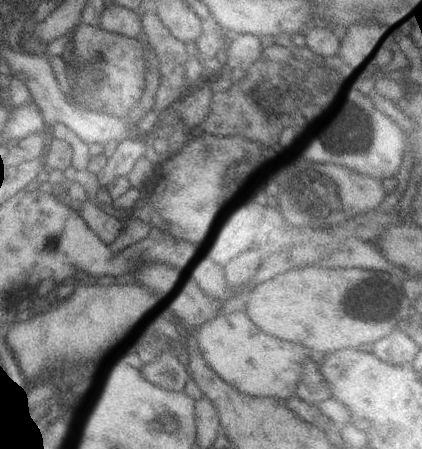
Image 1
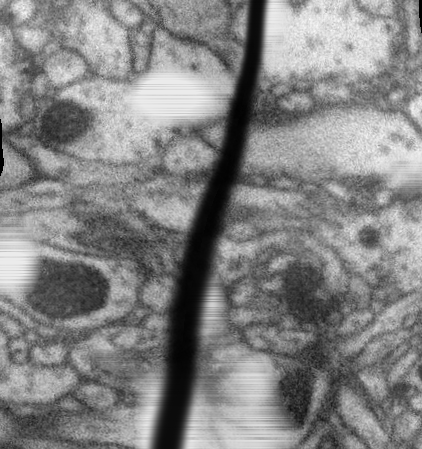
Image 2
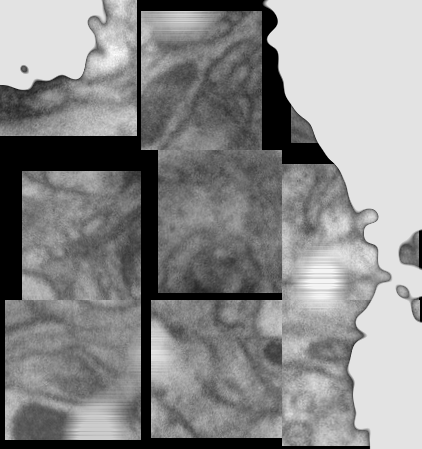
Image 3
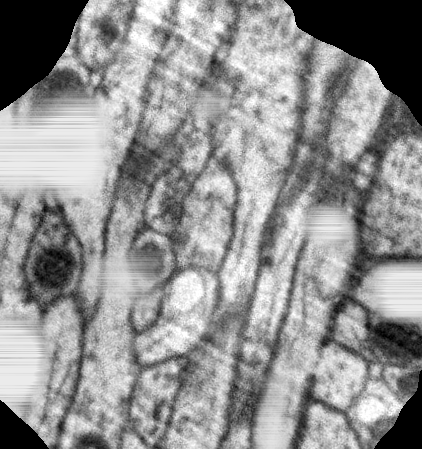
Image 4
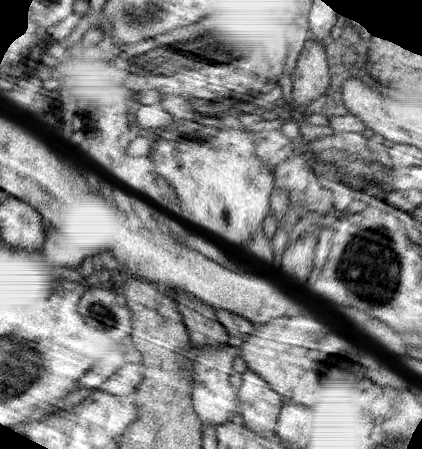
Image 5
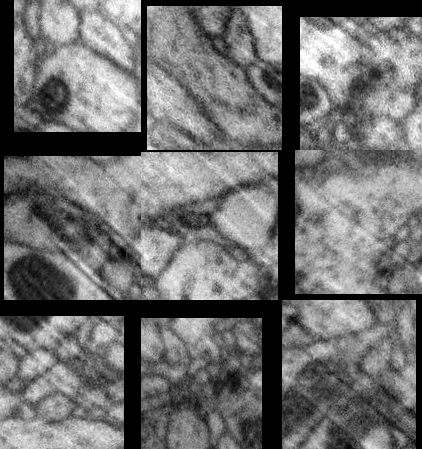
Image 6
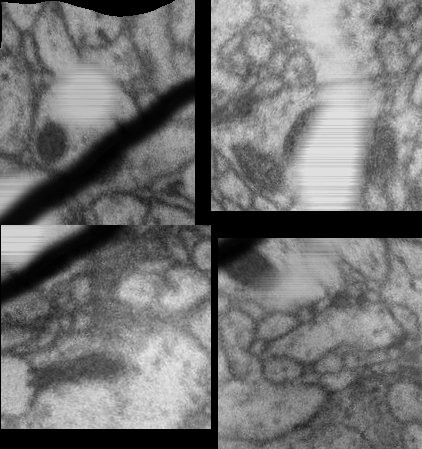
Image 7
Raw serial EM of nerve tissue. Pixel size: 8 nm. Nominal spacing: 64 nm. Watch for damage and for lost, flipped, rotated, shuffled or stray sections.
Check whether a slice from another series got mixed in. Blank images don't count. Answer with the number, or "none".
4

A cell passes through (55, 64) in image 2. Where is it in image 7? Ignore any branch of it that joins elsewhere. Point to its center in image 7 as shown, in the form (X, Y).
(60, 55)

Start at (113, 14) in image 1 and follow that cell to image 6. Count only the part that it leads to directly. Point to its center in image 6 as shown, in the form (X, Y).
(227, 448)

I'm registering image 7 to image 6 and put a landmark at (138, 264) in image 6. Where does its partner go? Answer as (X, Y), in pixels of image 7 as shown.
(349, 264)

